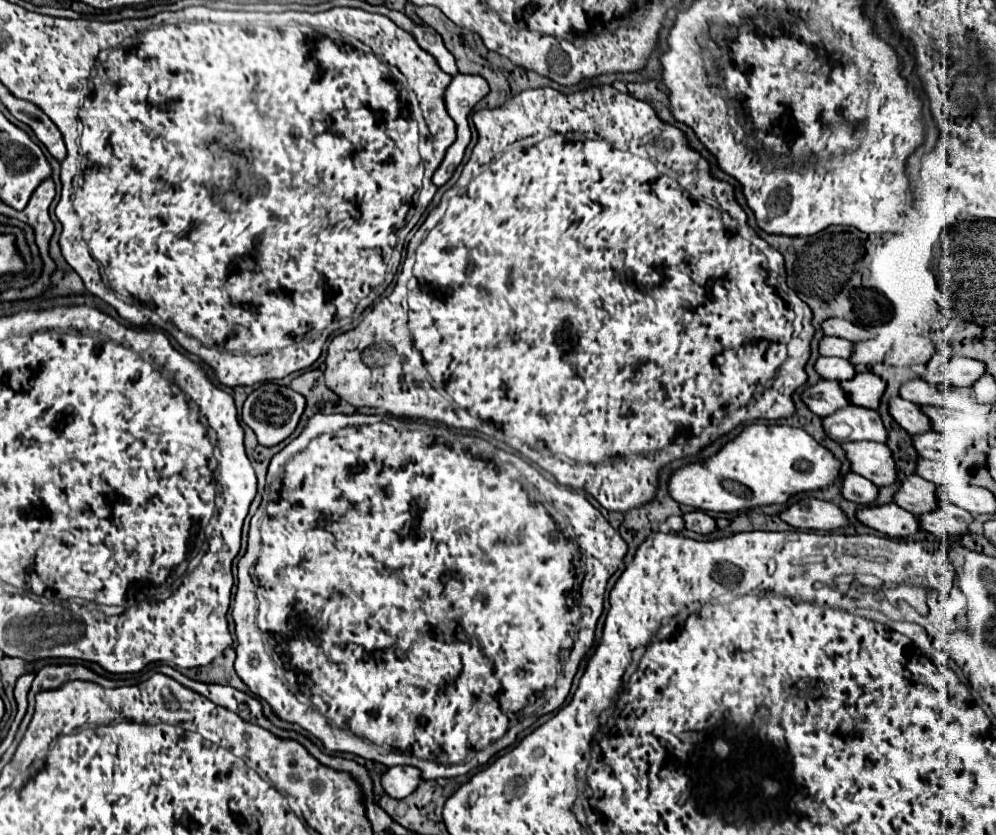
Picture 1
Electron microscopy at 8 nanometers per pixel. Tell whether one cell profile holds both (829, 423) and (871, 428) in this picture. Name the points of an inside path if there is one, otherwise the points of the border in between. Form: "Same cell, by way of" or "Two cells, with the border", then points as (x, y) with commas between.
Same cell, by way of (847, 416), (863, 416)

